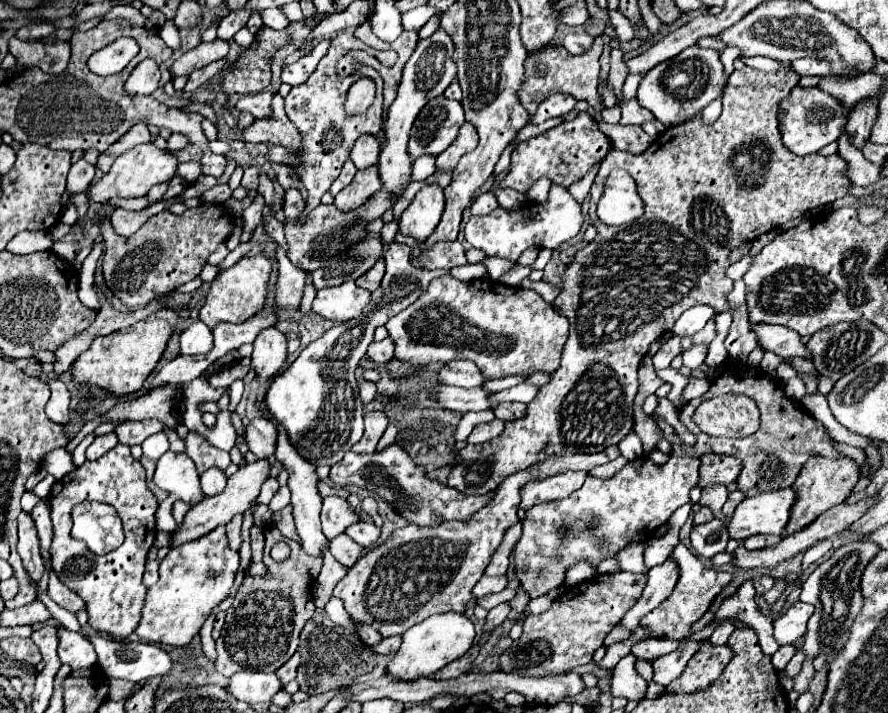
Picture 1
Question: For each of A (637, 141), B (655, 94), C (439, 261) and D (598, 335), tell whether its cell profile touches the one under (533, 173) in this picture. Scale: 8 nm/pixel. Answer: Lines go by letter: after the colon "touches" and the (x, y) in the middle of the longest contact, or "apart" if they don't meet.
A: touches (604, 134)
B: apart
C: apart
D: touches (606, 154)

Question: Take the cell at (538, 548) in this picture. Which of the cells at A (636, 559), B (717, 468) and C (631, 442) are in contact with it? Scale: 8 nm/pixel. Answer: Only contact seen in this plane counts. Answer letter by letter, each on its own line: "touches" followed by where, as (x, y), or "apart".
A: touches (628, 544)
B: touches (699, 472)
C: touches (637, 458)

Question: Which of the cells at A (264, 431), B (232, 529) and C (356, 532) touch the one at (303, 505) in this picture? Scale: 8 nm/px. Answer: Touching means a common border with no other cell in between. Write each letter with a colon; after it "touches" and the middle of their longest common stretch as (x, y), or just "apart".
A: touches (277, 439)
B: apart
C: apart

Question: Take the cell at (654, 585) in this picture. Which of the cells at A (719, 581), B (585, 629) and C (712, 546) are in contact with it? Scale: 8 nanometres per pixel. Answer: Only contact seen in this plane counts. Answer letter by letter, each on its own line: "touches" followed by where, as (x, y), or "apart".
A: touches (671, 591)
B: touches (636, 600)
C: apart

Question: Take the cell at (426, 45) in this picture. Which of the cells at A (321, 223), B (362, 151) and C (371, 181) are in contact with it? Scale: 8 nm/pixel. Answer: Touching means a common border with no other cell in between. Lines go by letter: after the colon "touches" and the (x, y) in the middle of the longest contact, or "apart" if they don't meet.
A: touches (389, 191)
B: touches (379, 152)
C: touches (379, 175)

